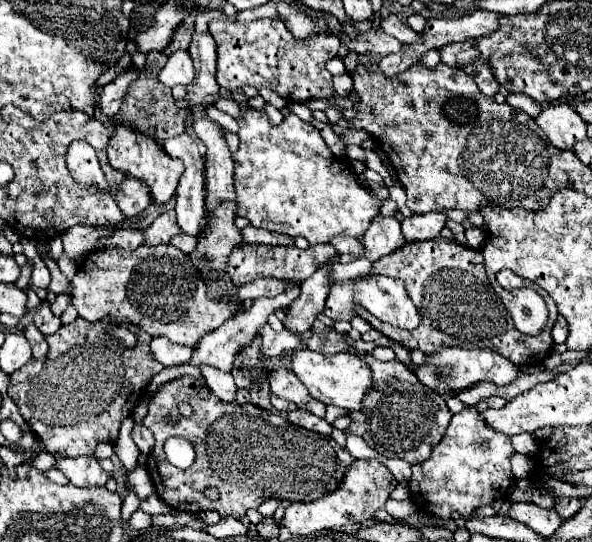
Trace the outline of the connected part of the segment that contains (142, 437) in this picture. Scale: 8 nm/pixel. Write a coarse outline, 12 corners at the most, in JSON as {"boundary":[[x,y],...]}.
{"boundary":[[136,423],[132,439],[140,453],[150,455],[154,435],[144,425]]}

